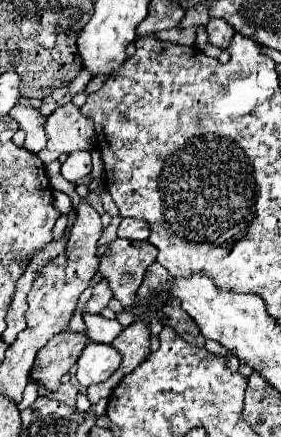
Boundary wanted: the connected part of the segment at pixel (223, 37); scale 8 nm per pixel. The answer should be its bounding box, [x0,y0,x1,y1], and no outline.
[206,19,234,49]

